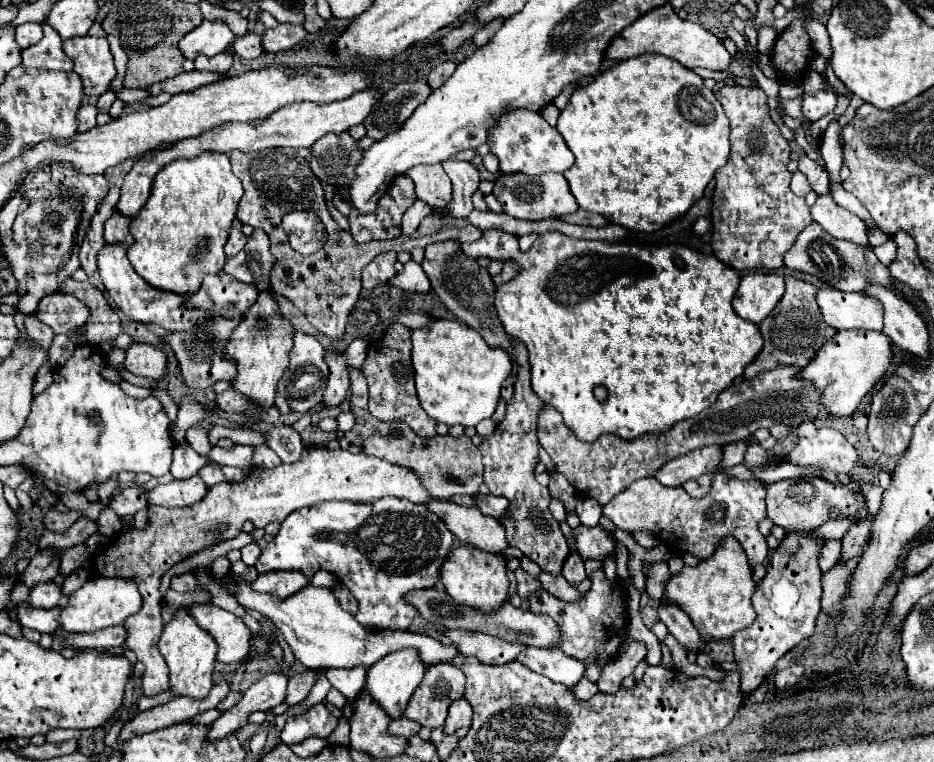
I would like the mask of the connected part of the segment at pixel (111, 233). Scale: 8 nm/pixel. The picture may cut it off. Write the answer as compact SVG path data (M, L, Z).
M113 213L105 223L105 241L109 245L129 247L133 243L133 237L129 233L129 219L125 219L119 213Z

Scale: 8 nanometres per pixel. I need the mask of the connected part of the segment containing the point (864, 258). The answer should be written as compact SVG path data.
M815 223L807 225L797 235L793 247L783 255L783 261L785 261L787 269L809 273L835 289L841 287L845 291L865 291L867 285L883 285L889 291L897 291L895 283L891 279L889 267L883 265L869 247L859 245L859 253L857 253L855 243L841 243L841 241L833 239L831 235L827 235L821 229L821 225L815 225Z

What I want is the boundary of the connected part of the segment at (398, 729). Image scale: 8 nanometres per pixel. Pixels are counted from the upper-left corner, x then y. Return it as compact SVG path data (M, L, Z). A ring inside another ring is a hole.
M399 717L399 719L393 719L391 725L389 725L391 733L393 735L401 735L401 737L411 737L415 733L419 733L421 725L417 721L411 721L411 719L405 719L405 717Z

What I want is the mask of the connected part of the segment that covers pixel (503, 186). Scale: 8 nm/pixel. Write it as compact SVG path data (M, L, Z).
M501 173L495 179L493 195L503 205L503 213L517 219L551 219L577 211L577 201L571 197L567 179L561 173L543 173L539 177L531 177L527 173Z

